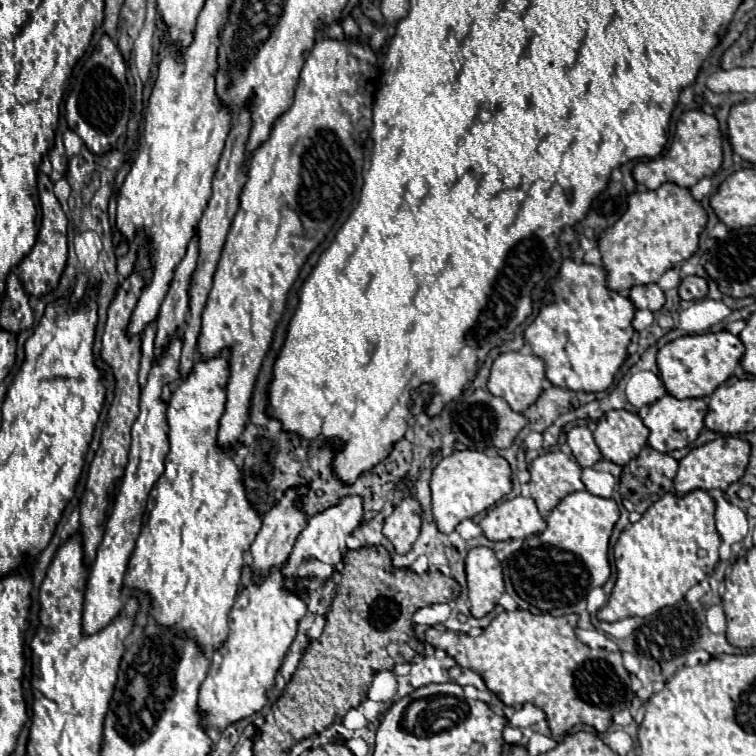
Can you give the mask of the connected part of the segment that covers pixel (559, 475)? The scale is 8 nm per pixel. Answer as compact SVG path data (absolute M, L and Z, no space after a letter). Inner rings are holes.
M548 451L538 455L530 467L530 497L534 499L540 513L550 513L568 493L582 491L580 465L570 453Z

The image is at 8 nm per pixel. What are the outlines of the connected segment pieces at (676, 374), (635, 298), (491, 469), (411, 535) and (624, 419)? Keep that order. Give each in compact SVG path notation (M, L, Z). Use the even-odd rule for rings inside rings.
M702 333L702 335L684 335L676 341L666 343L656 357L658 377L662 379L666 391L672 397L708 397L718 385L722 385L734 369L740 365L740 357L744 355L742 341L728 333Z
M650 283L650 285L634 285L630 289L628 299L632 301L632 305L636 309L648 309L652 313L656 313L658 309L662 309L662 305L666 301L662 289L656 283Z
M454 451L452 455L444 457L432 471L430 489L432 489L432 517L436 527L442 533L452 533L456 525L464 519L470 519L488 507L492 507L496 501L500 501L504 495L512 491L512 479L510 479L510 465L504 457L488 457L480 451Z
M406 497L386 517L382 533L394 545L396 553L408 553L412 549L420 533L420 513L420 503L414 497Z
M608 411L598 421L594 439L604 459L616 465L626 465L646 445L648 429L636 413Z

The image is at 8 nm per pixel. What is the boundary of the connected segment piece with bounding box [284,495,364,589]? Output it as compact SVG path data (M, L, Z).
M346 495L342 497L336 505L312 515L308 519L308 525L300 533L294 551L290 553L286 565L284 565L284 575L286 575L286 587L292 589L292 579L294 577L312 577L312 579L328 579L334 573L334 565L342 561L342 553L348 551L346 547L346 537L360 525L364 515L362 509L362 497L360 495Z

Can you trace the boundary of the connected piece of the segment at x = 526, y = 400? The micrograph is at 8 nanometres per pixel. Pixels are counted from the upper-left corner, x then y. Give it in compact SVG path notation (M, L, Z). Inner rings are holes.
M500 353L490 369L488 391L506 399L512 411L522 413L542 393L544 361L530 353Z

